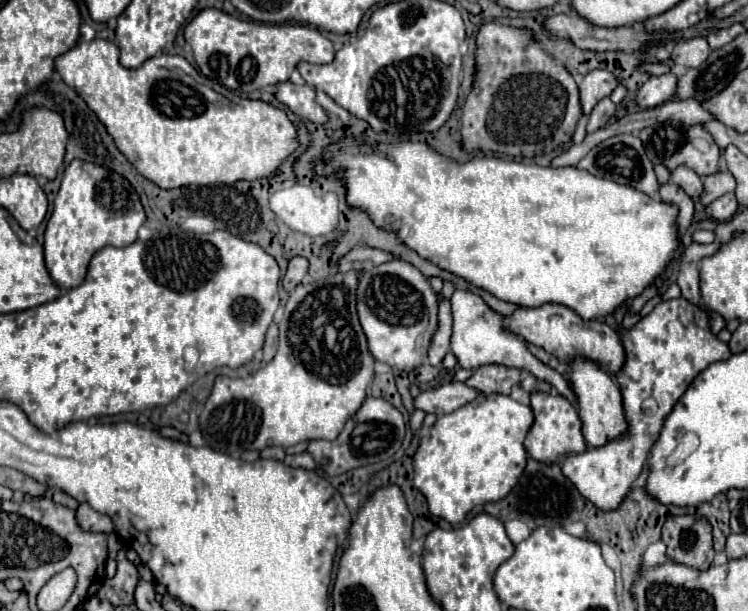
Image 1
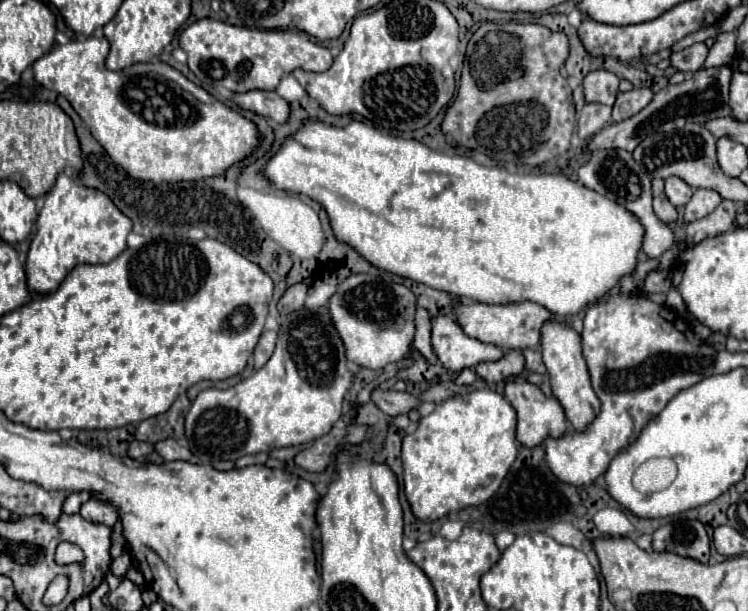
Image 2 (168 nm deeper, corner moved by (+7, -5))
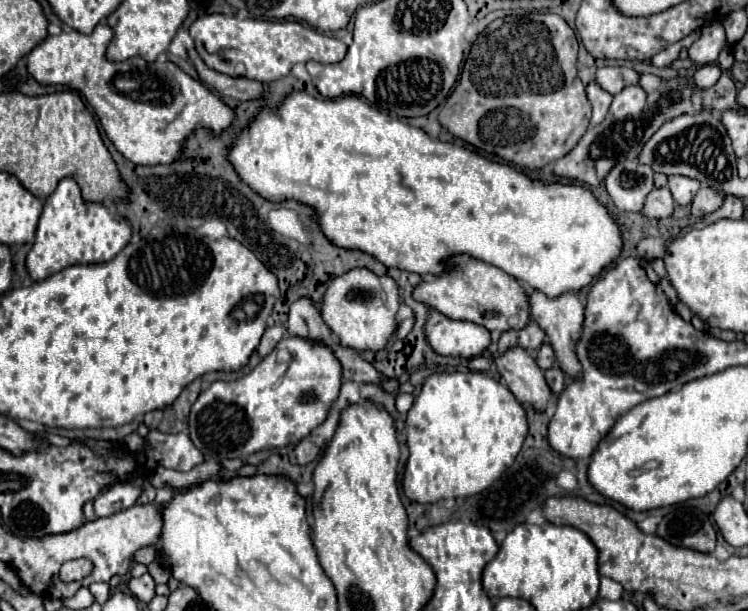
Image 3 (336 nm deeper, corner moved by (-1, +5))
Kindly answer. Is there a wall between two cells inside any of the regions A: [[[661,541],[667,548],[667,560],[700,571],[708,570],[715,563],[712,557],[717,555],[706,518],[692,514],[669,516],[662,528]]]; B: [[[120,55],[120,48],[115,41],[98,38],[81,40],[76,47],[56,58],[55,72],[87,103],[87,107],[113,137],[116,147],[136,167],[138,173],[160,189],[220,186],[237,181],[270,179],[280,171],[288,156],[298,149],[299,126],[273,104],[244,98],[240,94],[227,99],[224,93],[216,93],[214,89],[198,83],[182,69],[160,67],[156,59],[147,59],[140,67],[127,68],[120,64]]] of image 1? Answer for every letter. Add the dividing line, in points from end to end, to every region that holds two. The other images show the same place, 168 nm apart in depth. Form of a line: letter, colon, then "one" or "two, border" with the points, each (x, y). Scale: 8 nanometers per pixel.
A: one
B: one

